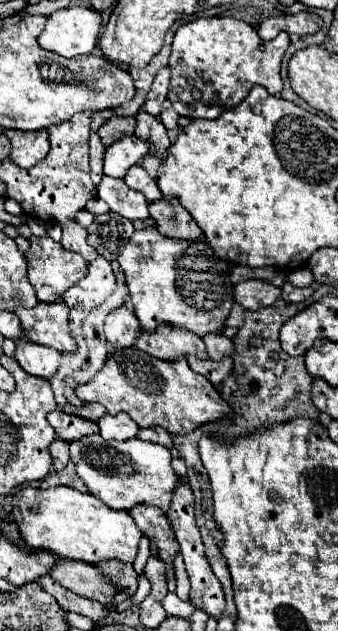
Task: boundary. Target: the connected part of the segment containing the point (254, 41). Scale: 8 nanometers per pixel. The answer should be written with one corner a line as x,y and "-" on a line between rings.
197,18
183,24
173,38
169,68
171,88
169,100
179,116
213,120
225,110
237,106
255,84
261,84
269,94
283,90
281,60
289,46
289,34
281,32
275,40
261,40
257,32
243,20
235,18

